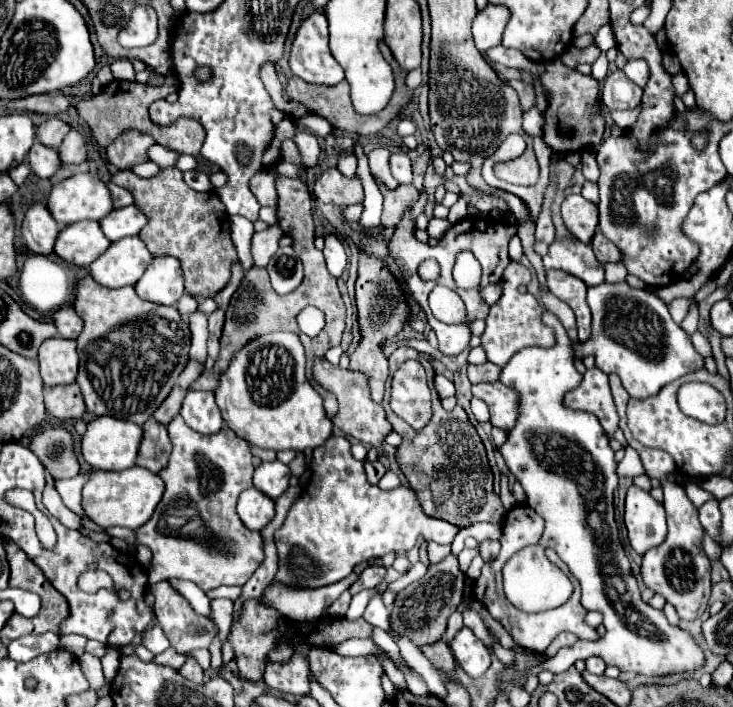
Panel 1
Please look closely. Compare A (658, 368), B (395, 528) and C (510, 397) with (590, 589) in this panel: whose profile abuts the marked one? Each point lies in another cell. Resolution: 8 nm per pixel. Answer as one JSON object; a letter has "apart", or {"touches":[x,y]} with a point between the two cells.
{"A":{"touches":[572,351]},"B":"apart","C":{"touches":[517,404]}}

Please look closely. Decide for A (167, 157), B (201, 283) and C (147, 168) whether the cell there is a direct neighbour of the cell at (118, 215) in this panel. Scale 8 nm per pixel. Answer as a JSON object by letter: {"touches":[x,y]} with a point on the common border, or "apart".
{"A":"apart","B":{"touches":[144,214]},"C":"apart"}

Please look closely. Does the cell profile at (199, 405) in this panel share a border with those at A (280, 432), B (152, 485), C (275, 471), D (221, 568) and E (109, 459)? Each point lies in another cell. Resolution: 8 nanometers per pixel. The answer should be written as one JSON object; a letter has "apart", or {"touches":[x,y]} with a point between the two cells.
{"A":{"touches":[214,398]},"B":"apart","C":"apart","D":{"touches":[196,431]},"E":"apart"}

